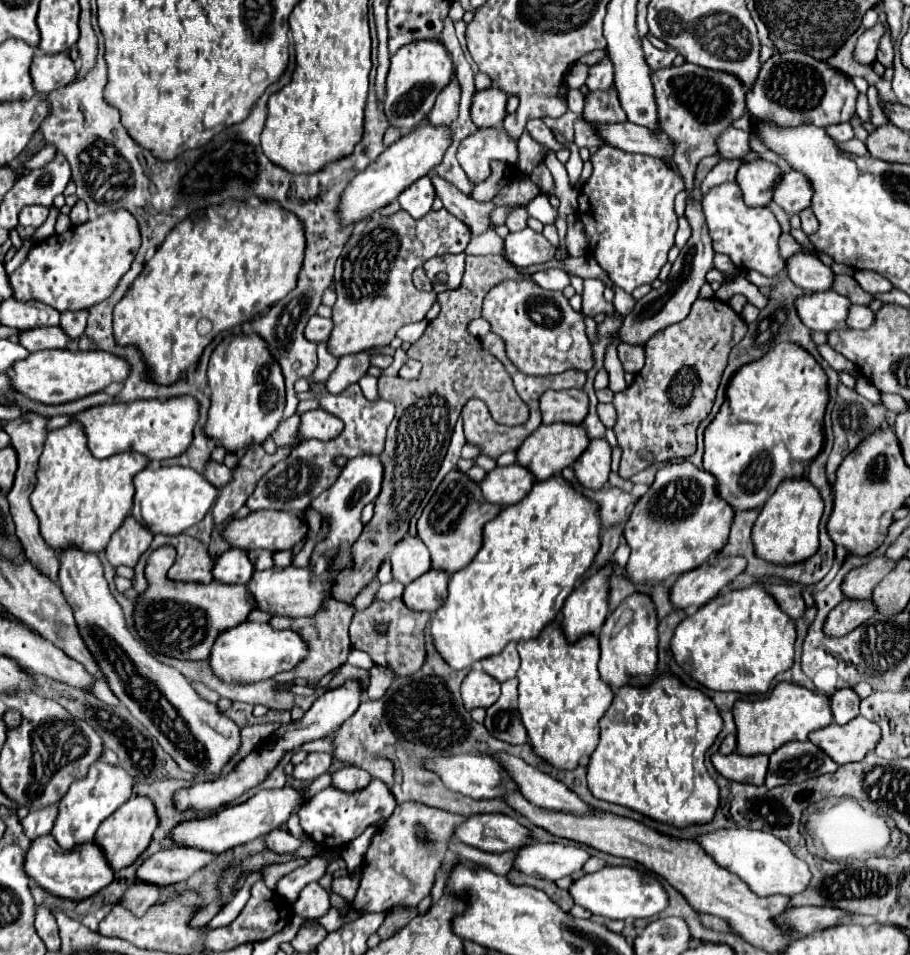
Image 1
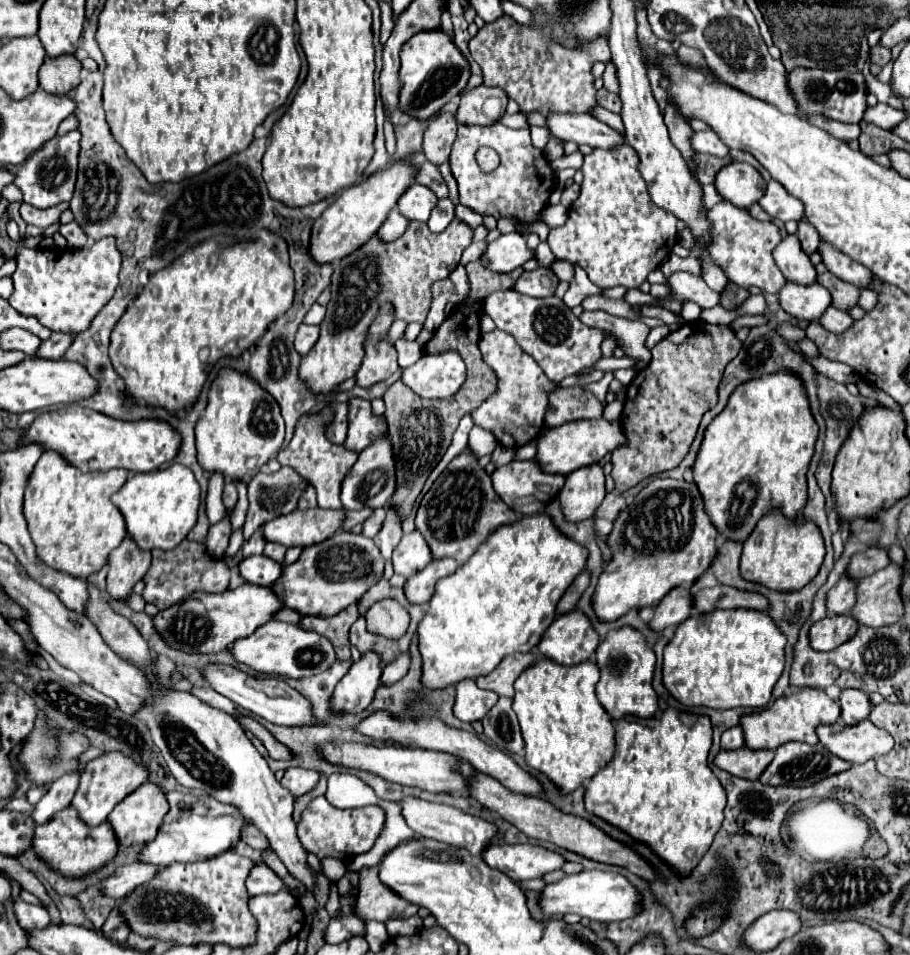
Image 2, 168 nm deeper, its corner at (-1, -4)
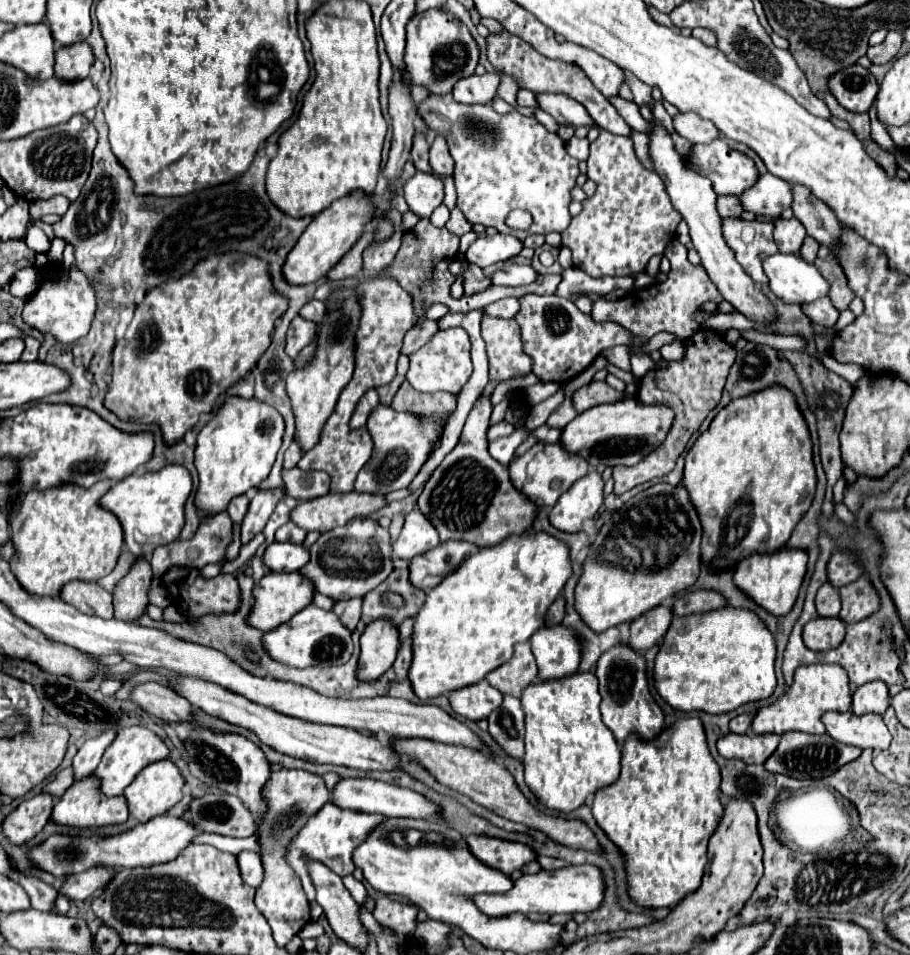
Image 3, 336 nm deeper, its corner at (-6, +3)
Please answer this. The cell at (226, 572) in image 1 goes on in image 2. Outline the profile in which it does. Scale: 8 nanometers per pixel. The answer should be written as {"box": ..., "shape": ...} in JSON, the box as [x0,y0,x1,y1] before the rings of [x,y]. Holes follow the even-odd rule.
{"box":[239,556,281,586],"shape":[[[249,556],[239,564],[239,574],[245,582],[257,586],[271,586],[281,576],[281,564],[275,564],[267,556]]]}

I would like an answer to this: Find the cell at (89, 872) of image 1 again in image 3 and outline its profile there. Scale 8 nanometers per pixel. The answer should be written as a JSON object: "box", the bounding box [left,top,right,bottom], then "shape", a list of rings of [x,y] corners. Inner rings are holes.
{"box":[52,775,128,827],"shape":[[[94,775],[74,781],[72,787],[68,787],[68,791],[54,805],[54,811],[52,811],[52,821],[60,823],[60,825],[74,825],[74,827],[100,827],[100,825],[124,823],[126,819],[128,819],[126,797],[124,795],[106,797],[100,789],[100,781]]]}

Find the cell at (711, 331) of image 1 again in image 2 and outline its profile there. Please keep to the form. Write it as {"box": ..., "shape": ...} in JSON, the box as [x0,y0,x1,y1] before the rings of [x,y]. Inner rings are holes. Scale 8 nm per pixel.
{"box":[611,320,741,492],"shape":[[[703,320],[691,322],[689,328],[685,322],[651,348],[653,358],[649,366],[627,386],[625,408],[621,414],[625,444],[611,456],[611,476],[617,492],[625,492],[643,478],[681,464],[697,436],[703,414],[717,404],[717,386],[723,378],[723,370],[727,362],[737,356],[739,348],[741,340],[731,326],[717,326]]]}

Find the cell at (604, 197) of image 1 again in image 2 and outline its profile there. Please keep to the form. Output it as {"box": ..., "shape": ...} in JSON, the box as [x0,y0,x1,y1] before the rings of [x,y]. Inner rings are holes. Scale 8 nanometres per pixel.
{"box":[547,144,677,288],"shape":[[[629,144],[619,148],[619,152],[599,152],[599,148],[593,150],[593,154],[585,156],[581,170],[581,194],[569,208],[569,220],[565,226],[551,230],[547,242],[555,258],[579,264],[589,274],[589,280],[599,288],[639,288],[647,280],[647,274],[659,268],[677,244],[677,220],[671,212],[665,212],[651,202],[647,184],[639,172],[639,156]]]}

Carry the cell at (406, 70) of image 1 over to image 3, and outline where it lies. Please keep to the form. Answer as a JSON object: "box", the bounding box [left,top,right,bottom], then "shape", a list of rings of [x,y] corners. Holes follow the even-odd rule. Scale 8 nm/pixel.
{"box":[406,9,480,95],"shape":[[[428,9],[414,15],[406,25],[406,69],[416,85],[424,85],[434,95],[446,95],[460,77],[474,73],[480,59],[478,43],[474,41],[468,27],[444,9]]]}

